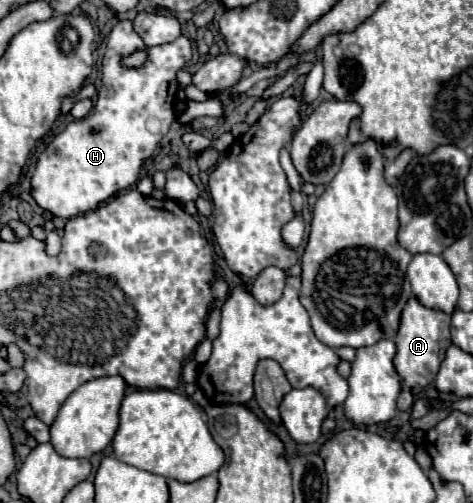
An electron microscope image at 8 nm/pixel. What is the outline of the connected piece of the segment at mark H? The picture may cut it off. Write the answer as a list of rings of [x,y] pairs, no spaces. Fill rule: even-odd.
[[[119,20],[109,38],[107,38],[107,52],[103,56],[101,64],[101,88],[97,90],[97,100],[93,104],[93,110],[71,124],[63,132],[59,132],[47,148],[39,154],[35,172],[31,176],[31,196],[35,202],[45,208],[47,212],[59,216],[59,218],[73,218],[79,216],[87,210],[97,208],[101,202],[111,198],[113,194],[131,188],[139,180],[139,170],[145,158],[153,154],[161,138],[167,134],[169,126],[175,122],[175,102],[177,102],[177,72],[185,68],[185,64],[191,60],[193,50],[191,50],[191,40],[187,36],[179,36],[173,42],[151,46],[147,64],[141,68],[123,68],[119,64],[121,56],[127,56],[139,48],[145,48],[141,36],[133,30],[131,20]]]

